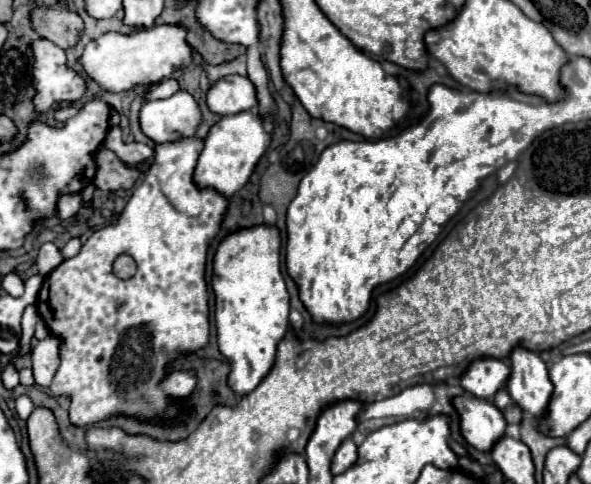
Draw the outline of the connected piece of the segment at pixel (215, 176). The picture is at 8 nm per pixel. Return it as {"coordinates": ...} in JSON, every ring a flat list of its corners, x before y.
{"coordinates":[[249,111,221,117,203,139,205,145,203,145,203,151,197,159,195,173,193,173,195,185,199,189,211,187,223,197,231,197,235,191,239,191,247,183,247,179,253,173,253,167,257,165,261,155,267,151,269,141,271,141,271,135,265,133,263,121,251,115]]}

